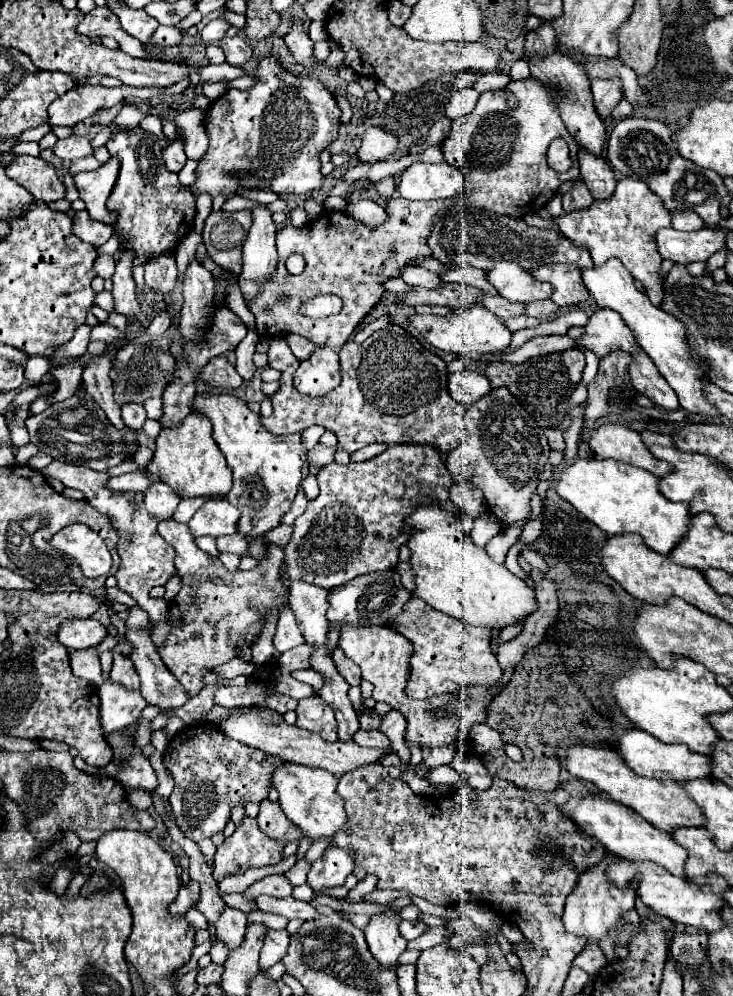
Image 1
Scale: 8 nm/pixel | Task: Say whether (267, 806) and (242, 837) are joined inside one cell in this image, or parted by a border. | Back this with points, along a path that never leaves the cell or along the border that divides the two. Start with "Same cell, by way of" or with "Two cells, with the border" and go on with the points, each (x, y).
Two cells, with the border (257, 818), (260, 829), (269, 838), (275, 839), (277, 841), (282, 841), (283, 844), (285, 844)

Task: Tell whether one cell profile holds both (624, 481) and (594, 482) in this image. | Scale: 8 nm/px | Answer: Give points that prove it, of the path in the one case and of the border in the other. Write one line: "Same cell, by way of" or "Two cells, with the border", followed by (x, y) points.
Same cell, by way of (609, 484)

